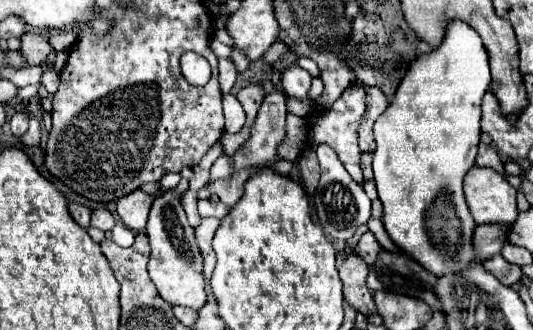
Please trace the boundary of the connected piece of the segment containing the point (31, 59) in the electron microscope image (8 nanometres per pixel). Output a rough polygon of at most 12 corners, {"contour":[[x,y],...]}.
{"contour":[[23,35],[19,53],[29,65],[41,65],[53,49],[47,35]]}

